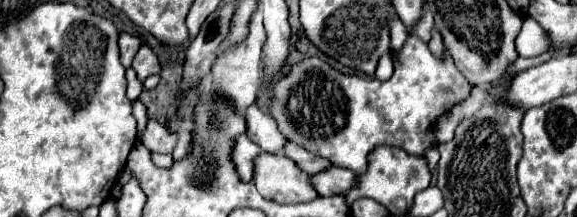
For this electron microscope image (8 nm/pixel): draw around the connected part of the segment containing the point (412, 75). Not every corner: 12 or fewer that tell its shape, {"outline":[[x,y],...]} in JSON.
{"outline":[[413,34],[387,82],[295,64],[269,114],[359,176],[375,146],[421,158],[469,96]]}

